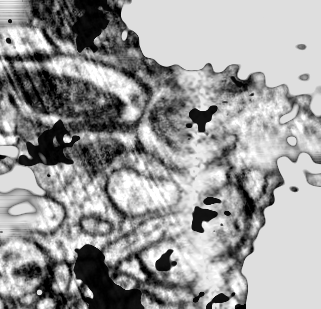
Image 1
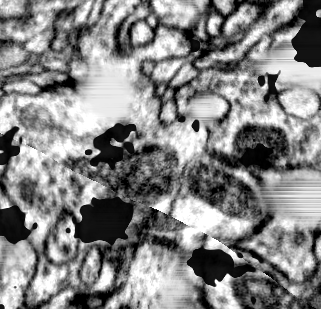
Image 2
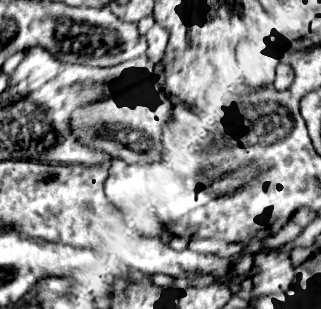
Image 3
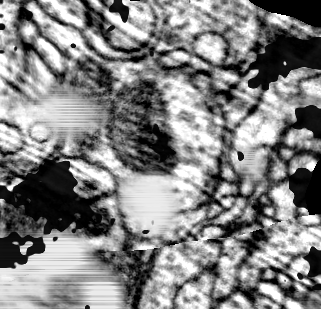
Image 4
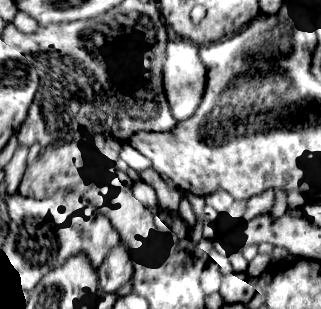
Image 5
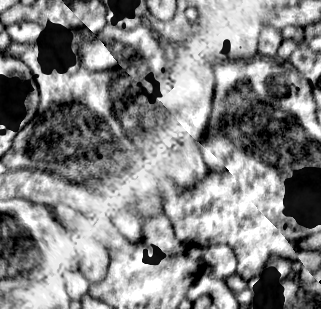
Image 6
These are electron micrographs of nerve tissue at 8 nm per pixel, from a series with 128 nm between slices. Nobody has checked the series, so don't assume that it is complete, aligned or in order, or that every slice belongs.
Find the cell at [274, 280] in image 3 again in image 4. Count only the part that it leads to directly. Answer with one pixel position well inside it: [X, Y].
[244, 96]

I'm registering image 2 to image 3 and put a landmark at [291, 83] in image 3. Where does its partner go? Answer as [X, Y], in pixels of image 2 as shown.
[82, 264]

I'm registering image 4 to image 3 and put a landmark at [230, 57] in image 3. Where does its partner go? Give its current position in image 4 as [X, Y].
[21, 119]

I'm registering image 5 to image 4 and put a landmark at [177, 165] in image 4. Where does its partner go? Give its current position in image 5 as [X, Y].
[205, 159]

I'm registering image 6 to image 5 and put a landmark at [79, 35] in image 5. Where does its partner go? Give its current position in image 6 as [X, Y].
[93, 86]

